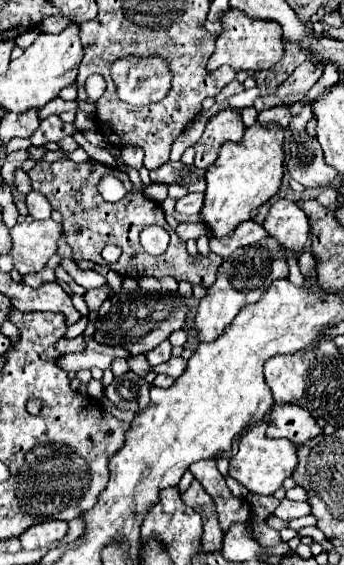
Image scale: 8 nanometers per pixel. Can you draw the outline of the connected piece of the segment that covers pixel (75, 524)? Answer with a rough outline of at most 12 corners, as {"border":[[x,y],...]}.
{"border":[[82,517],[69,521],[70,528],[63,543],[70,543],[82,535]]}

